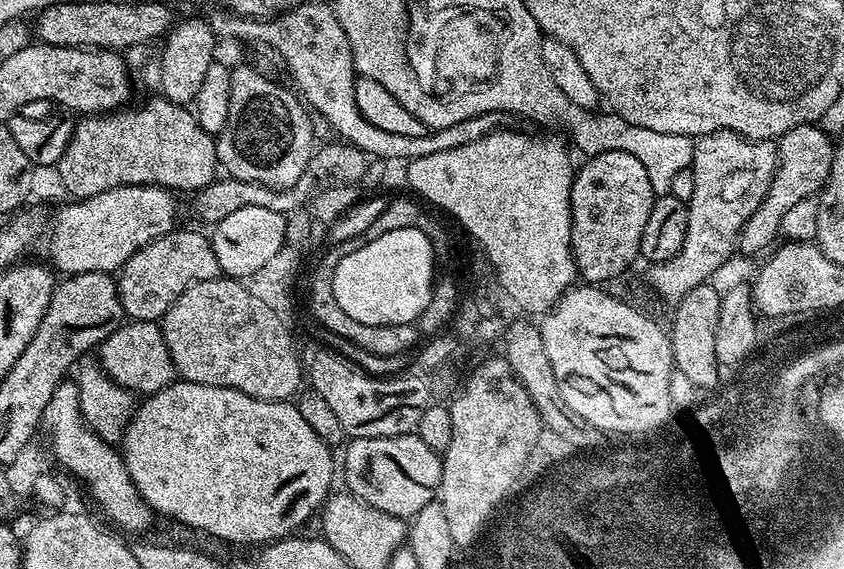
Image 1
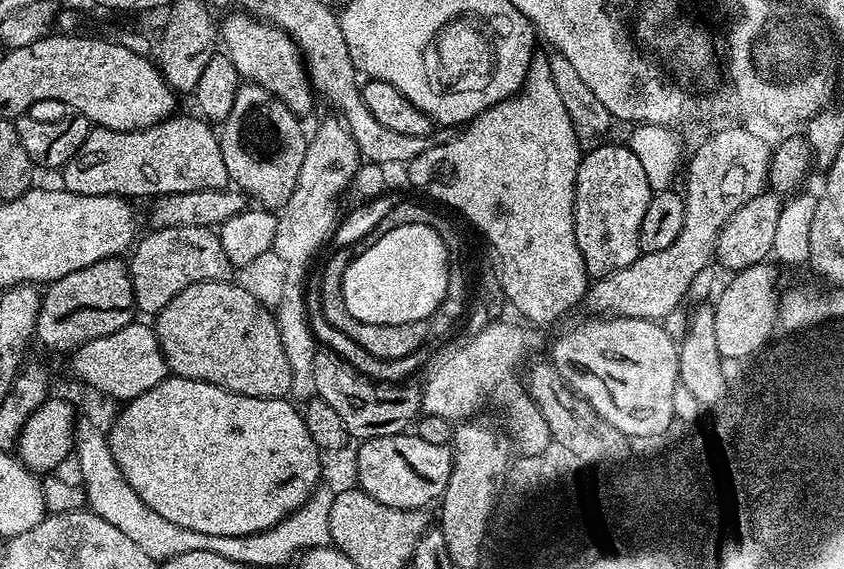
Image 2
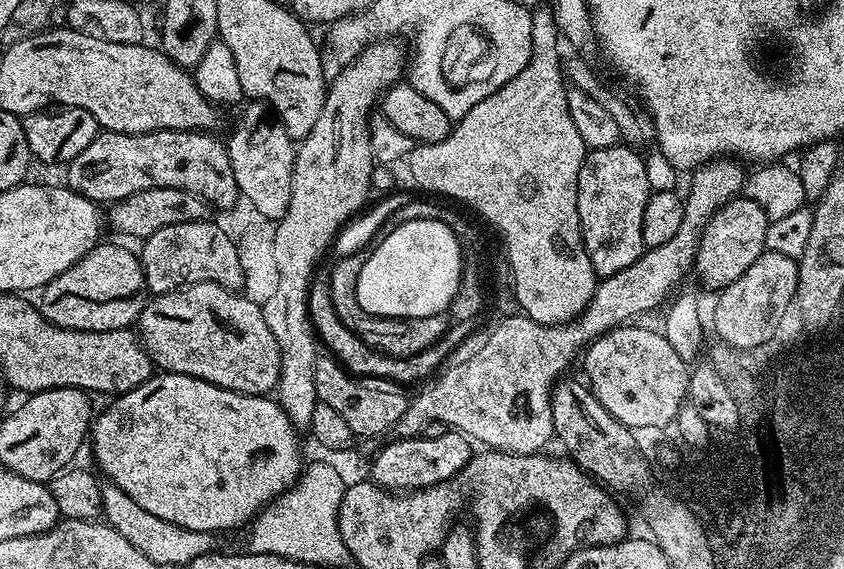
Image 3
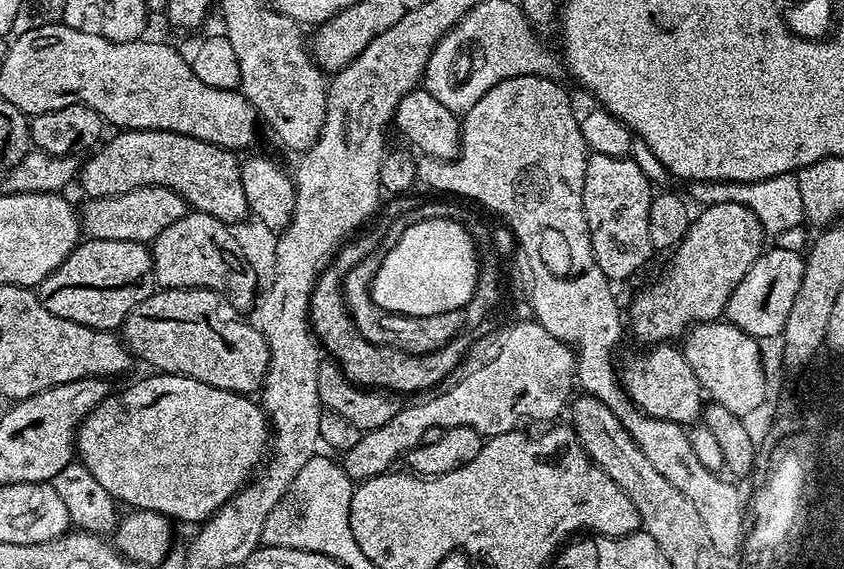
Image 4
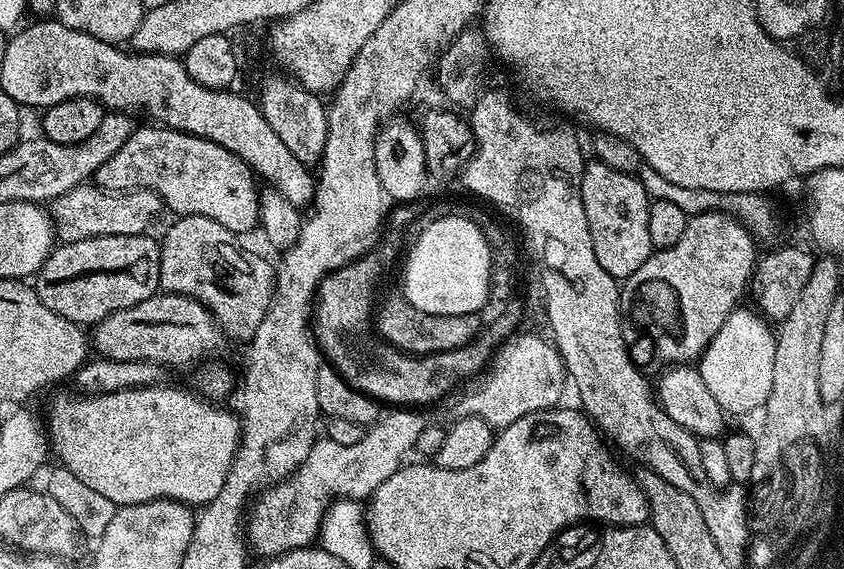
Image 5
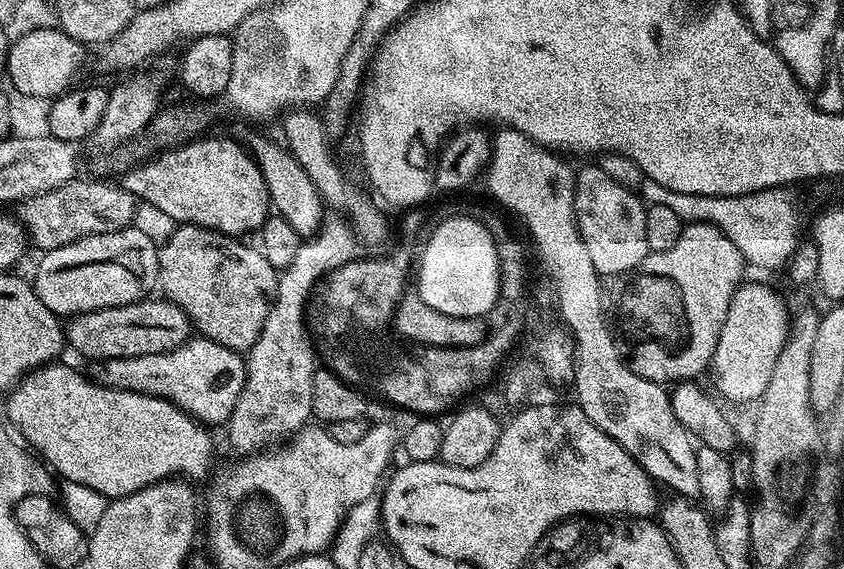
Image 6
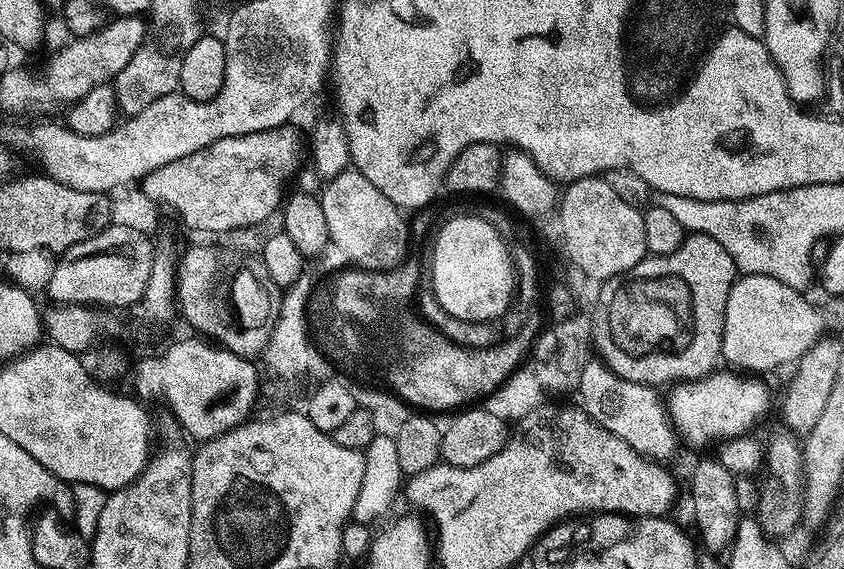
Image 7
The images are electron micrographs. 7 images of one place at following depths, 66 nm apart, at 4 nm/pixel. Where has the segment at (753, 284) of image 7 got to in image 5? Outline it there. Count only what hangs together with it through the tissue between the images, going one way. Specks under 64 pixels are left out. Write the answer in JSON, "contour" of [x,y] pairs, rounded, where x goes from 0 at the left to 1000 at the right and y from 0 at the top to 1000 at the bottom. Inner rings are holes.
{"contour":[[[874,538],[863,555],[826,638],[832,668],[857,722],[878,731],[910,699],[917,654],[918,589],[914,571],[892,543]]]}

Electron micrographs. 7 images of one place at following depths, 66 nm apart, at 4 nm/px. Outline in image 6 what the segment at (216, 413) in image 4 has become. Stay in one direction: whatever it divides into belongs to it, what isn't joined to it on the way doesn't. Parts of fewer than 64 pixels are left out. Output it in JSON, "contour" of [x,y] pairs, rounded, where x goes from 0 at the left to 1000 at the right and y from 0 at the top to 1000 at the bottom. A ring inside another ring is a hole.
{"contour":[[[63,636],[43,647],[7,696],[8,743],[28,764],[27,779],[72,845],[96,849],[127,875],[141,875],[186,851],[190,844],[212,837],[219,845],[233,847],[252,828],[251,766],[246,761],[250,757],[223,724],[217,724],[211,712],[186,696],[114,675],[98,652],[89,654],[76,638]]]}

